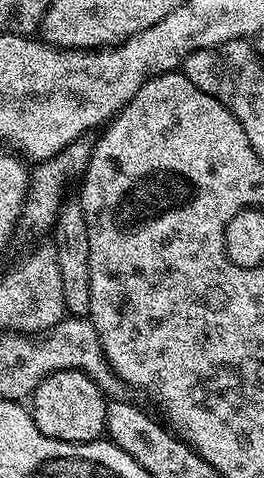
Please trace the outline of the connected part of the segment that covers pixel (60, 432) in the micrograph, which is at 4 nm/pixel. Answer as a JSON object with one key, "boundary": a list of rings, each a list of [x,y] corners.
{"boundary":[[[55,371],[43,379],[30,396],[32,420],[40,432],[71,443],[93,443],[105,434],[108,405],[109,400],[100,386],[84,371]]]}

